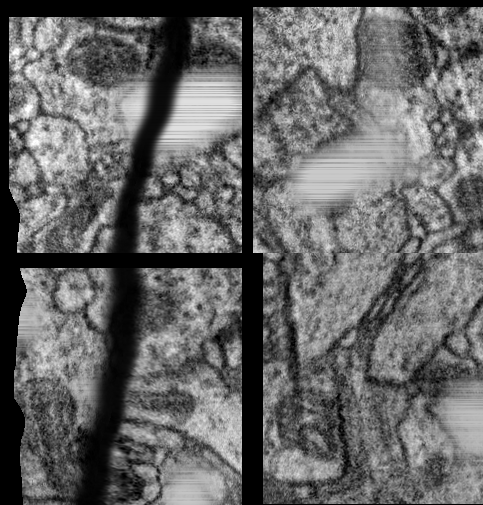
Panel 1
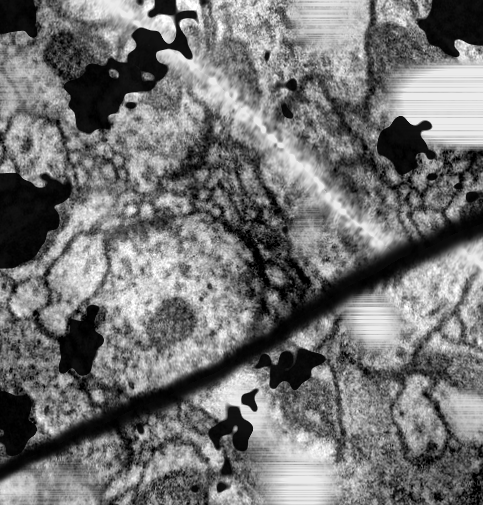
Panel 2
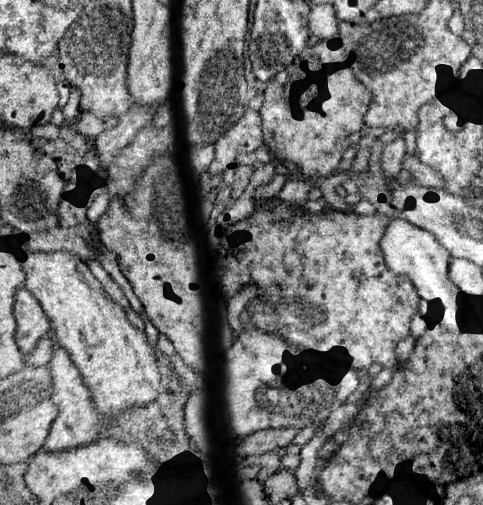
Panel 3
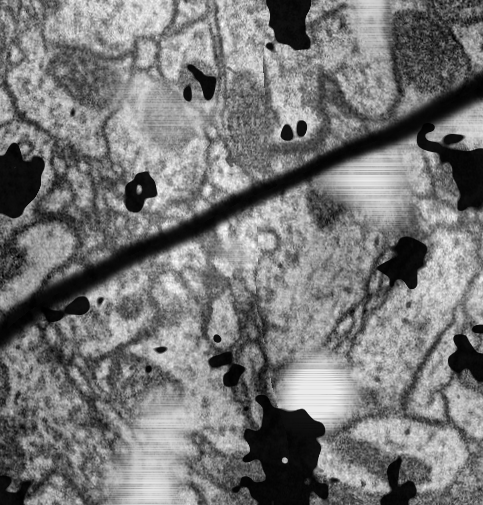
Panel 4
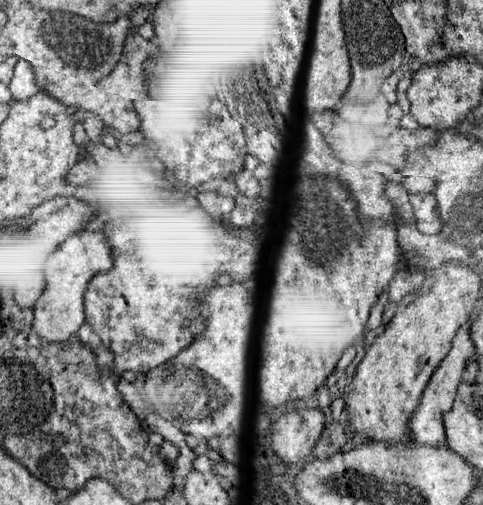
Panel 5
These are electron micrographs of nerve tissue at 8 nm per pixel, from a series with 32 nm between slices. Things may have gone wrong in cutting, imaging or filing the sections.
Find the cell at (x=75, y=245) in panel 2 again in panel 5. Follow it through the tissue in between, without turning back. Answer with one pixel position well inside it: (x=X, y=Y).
(x=59, y=313)

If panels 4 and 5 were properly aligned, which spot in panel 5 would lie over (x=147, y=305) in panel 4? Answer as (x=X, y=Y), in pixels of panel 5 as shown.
(x=203, y=319)

